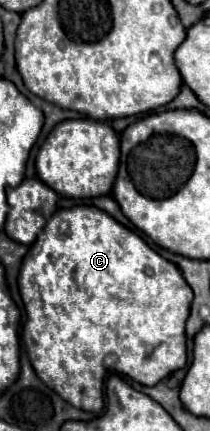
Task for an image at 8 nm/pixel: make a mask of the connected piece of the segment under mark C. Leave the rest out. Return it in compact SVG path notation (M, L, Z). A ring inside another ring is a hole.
M80 204L80 206L72 206L72 208L62 208L62 210L58 210L54 214L46 222L44 230L38 234L36 242L30 246L28 254L24 256L18 284L20 284L20 296L22 296L22 302L26 306L26 316L28 316L28 322L24 324L24 330L22 330L22 340L26 344L30 362L32 362L38 378L48 388L56 390L66 402L70 402L76 408L82 408L82 410L88 410L88 412L100 412L102 410L102 382L104 382L106 374L126 374L132 380L144 384L144 386L154 386L156 382L160 382L162 378L166 378L174 370L184 368L184 364L186 364L186 334L184 334L184 326L186 326L186 318L188 318L190 304L192 304L192 290L190 290L190 286L184 282L184 276L180 274L178 266L168 262L166 258L162 258L136 232L128 230L116 218L112 218L108 212L104 212L104 210L96 208L96 206ZM108 356L116 356L114 364L106 364Z

